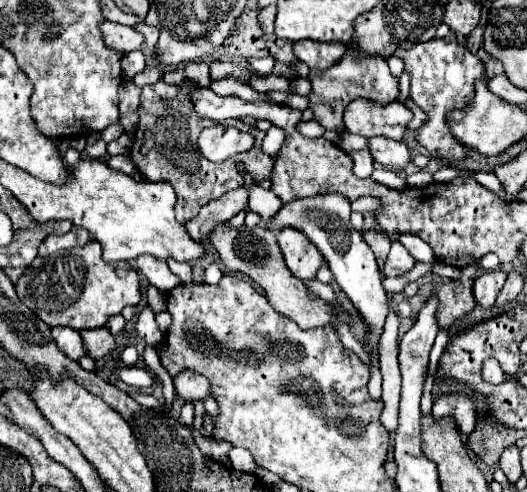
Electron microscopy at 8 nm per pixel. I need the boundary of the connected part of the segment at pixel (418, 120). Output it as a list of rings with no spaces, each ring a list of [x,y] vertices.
[[[408,97],[406,101],[404,101],[404,105],[414,113],[414,117],[412,117],[412,121],[410,121],[410,125],[408,125],[408,129],[414,129],[414,131],[418,131],[424,123],[426,123],[426,115],[424,115],[424,111]]]

